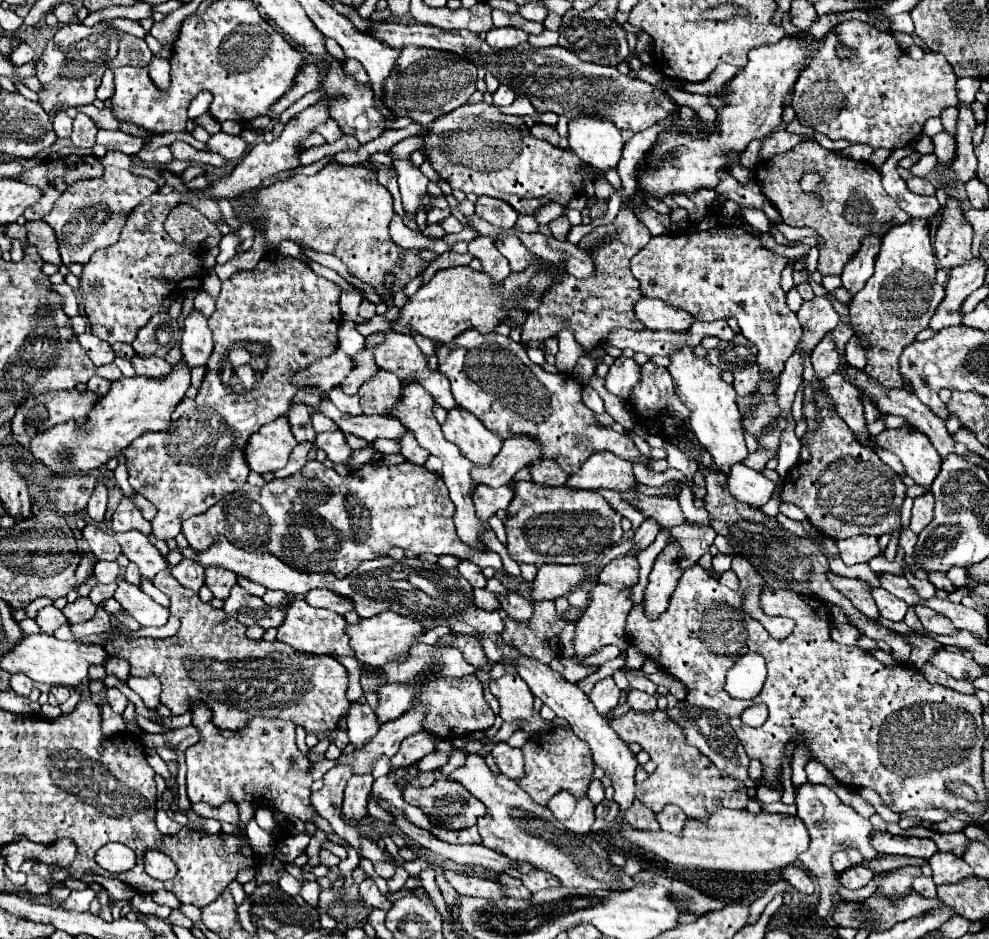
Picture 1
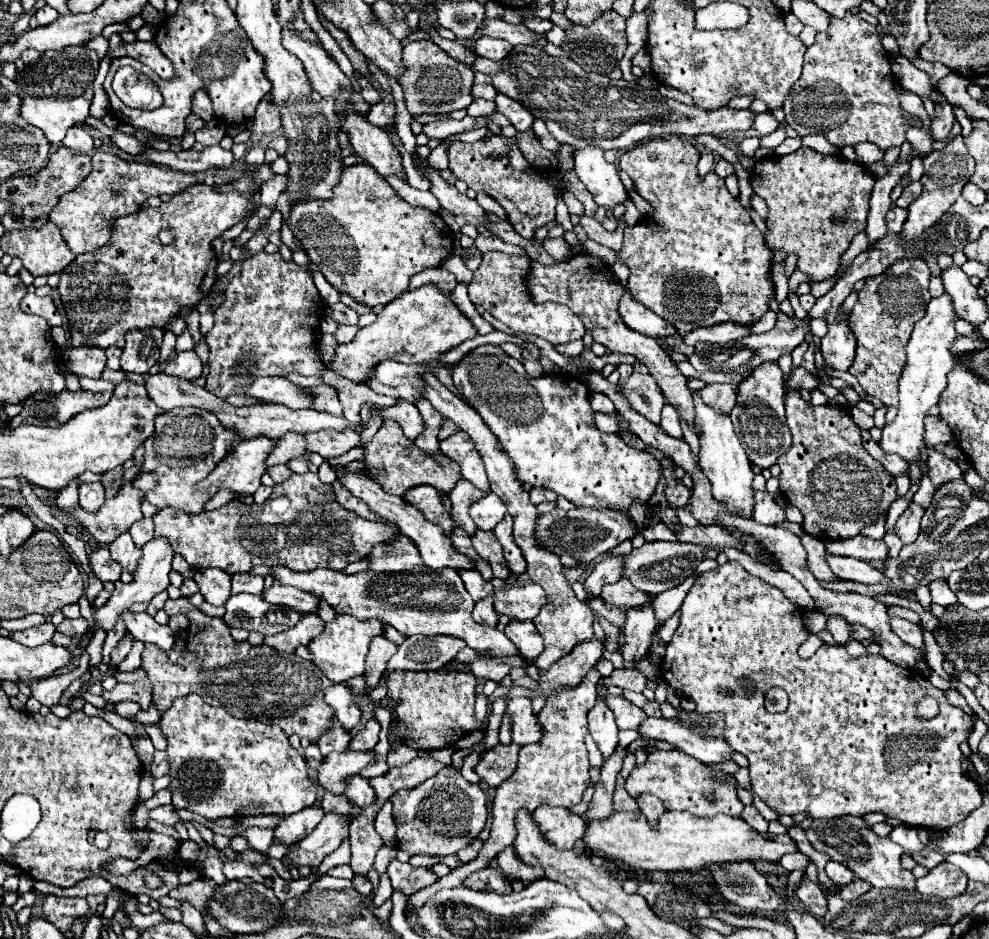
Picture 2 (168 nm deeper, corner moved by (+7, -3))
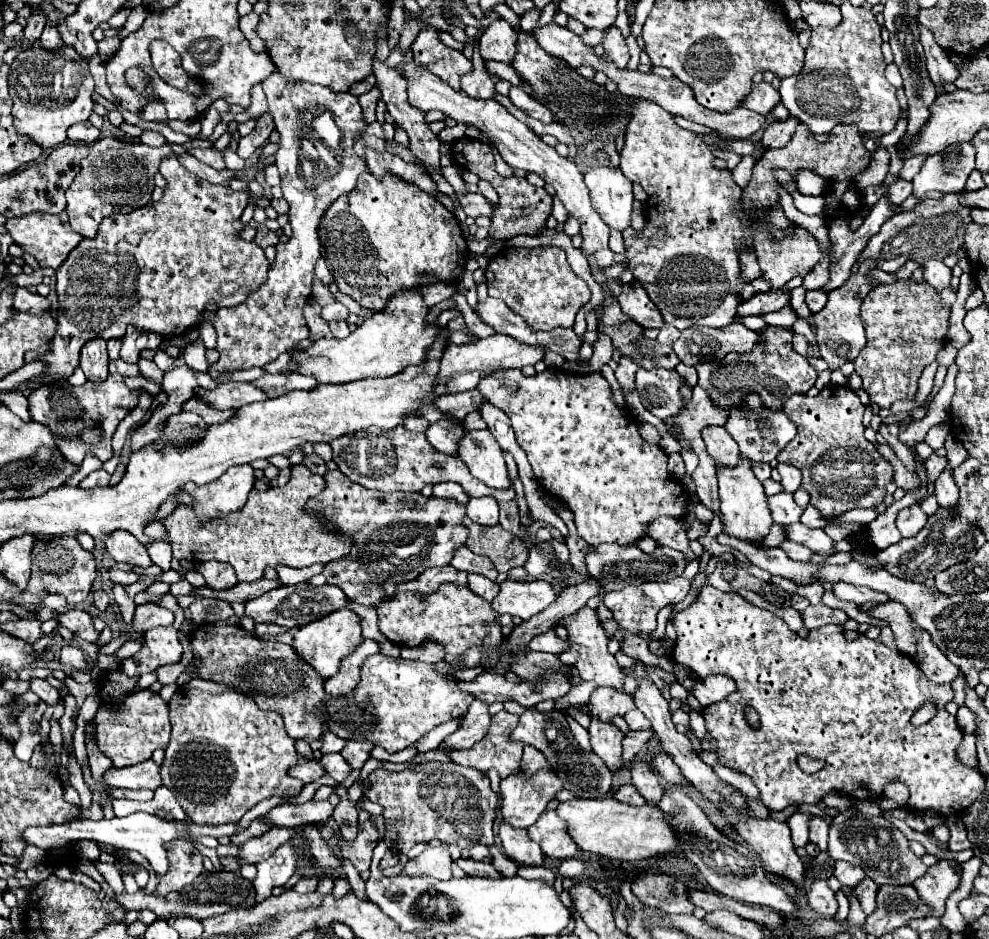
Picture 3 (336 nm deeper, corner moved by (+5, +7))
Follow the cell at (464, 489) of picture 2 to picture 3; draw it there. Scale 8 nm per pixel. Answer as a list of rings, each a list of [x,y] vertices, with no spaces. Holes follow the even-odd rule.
[[[327,470],[323,478],[327,482],[325,490],[317,498],[311,498],[305,508],[323,512],[331,522],[335,522],[345,534],[351,536],[351,552],[341,560],[325,564],[323,574],[329,584],[339,586],[347,598],[355,600],[357,604],[377,608],[381,604],[377,586],[381,586],[385,594],[393,594],[397,582],[417,578],[425,568],[449,564],[453,550],[465,544],[469,532],[463,524],[465,506],[453,502],[451,498],[425,497],[419,492],[389,494],[367,490],[361,484],[351,482],[339,470]],[[381,564],[385,566],[381,568]],[[387,566],[389,570],[385,570]]]

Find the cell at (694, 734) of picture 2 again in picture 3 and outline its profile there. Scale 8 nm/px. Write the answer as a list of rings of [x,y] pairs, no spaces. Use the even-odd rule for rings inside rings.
[[[631,710],[629,714],[625,714],[625,720],[631,730],[651,730],[649,720],[639,710]]]

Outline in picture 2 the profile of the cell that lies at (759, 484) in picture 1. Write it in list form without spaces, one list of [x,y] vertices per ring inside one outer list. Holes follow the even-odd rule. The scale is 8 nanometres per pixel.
[[[755,492],[755,516],[759,524],[775,526],[785,522],[785,508],[779,506],[767,492]]]

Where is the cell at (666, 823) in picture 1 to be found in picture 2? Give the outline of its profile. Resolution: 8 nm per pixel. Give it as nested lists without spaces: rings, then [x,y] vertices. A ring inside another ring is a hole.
[[[641,794],[637,796],[637,804],[639,804],[639,810],[647,816],[649,824],[657,824],[659,816],[665,812],[665,806],[659,798],[655,798],[653,794]]]

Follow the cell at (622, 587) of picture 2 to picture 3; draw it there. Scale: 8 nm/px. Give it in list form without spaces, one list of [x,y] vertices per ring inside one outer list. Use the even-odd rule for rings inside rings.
[[[673,578],[669,582],[643,582],[643,584],[631,584],[625,586],[621,590],[613,590],[609,594],[603,594],[603,604],[613,612],[613,618],[617,620],[619,626],[623,626],[629,632],[643,632],[643,634],[651,634],[657,628],[657,612],[661,608],[665,608],[667,604],[675,604],[681,602],[687,592],[689,592],[689,578]]]

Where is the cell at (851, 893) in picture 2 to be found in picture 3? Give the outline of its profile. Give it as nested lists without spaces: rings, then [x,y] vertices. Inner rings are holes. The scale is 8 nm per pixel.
[[[863,878],[863,880],[853,888],[853,892],[855,892],[857,900],[861,902],[865,914],[871,914],[871,912],[875,910],[875,894],[877,894],[877,888],[879,888],[879,886],[877,886],[871,878]]]

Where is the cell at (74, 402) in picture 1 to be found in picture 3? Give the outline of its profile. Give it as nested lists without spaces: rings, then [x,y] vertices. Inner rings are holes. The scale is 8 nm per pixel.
[[[109,374],[109,378],[105,382],[85,382],[81,386],[71,386],[69,382],[61,382],[61,384],[45,384],[39,386],[37,390],[33,390],[29,394],[29,414],[33,420],[39,420],[41,424],[49,426],[53,430],[53,434],[57,434],[59,438],[71,438],[71,446],[61,446],[61,454],[65,456],[67,462],[73,462],[75,466],[79,466],[85,456],[91,452],[95,454],[101,462],[107,462],[113,458],[113,450],[111,450],[111,436],[117,428],[117,424],[125,418],[125,414],[137,406],[137,394],[133,394],[133,390],[129,390],[123,384],[121,374]],[[99,424],[103,428],[103,440],[93,446],[93,444],[83,444],[77,440],[77,432]]]

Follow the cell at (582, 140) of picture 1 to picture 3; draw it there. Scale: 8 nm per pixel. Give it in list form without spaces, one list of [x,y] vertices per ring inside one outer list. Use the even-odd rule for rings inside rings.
[[[595,164],[585,170],[585,184],[591,192],[591,202],[597,214],[609,228],[623,232],[631,222],[633,184],[629,178],[625,178],[619,168]]]

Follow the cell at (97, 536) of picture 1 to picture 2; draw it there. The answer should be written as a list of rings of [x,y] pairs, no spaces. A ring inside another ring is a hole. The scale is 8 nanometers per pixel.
[[[105,546],[97,548],[91,554],[91,568],[101,582],[117,582],[121,576],[121,566],[111,558]]]

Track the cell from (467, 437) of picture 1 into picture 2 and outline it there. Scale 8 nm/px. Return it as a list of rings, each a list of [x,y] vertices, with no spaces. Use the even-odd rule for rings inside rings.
[[[457,432],[455,436],[441,442],[441,452],[457,462],[461,466],[461,474],[465,480],[469,480],[473,486],[477,486],[483,492],[491,492],[489,480],[483,468],[483,460],[479,458],[479,452],[471,444],[471,438],[465,432]]]

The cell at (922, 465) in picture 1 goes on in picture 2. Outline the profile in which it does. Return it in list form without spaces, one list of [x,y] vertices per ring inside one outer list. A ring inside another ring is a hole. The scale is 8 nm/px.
[[[943,294],[943,296],[939,296],[939,298],[931,298],[931,300],[927,302],[925,318],[921,318],[921,320],[915,324],[915,328],[913,328],[913,334],[911,334],[911,340],[909,340],[909,344],[907,344],[907,364],[905,364],[905,368],[903,368],[903,374],[901,374],[901,378],[899,378],[899,414],[897,414],[897,418],[895,418],[891,424],[887,424],[887,426],[883,428],[883,438],[881,438],[881,442],[879,442],[879,446],[883,448],[883,452],[899,454],[899,456],[903,456],[903,458],[905,458],[905,460],[909,460],[909,462],[917,462],[919,466],[921,466],[921,462],[919,462],[919,448],[923,446],[923,432],[925,432],[923,420],[925,420],[925,414],[927,414],[927,410],[929,410],[931,406],[937,406],[937,404],[939,404],[941,392],[943,392],[943,390],[945,390],[945,386],[947,386],[947,372],[949,372],[949,370],[953,368],[953,364],[955,364],[955,360],[953,360],[953,354],[949,352],[949,346],[951,346],[951,342],[953,342],[953,340],[955,340],[955,336],[957,336],[957,332],[955,332],[955,320],[957,320],[957,314],[955,314],[955,308],[953,308],[953,304],[951,304],[951,296]]]

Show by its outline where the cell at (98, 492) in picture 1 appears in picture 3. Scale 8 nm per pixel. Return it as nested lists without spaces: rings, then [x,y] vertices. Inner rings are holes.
[[[95,470],[87,478],[83,478],[79,486],[87,488],[87,490],[91,490],[91,488],[103,488],[103,486],[109,486],[109,478],[111,476],[105,470]]]

